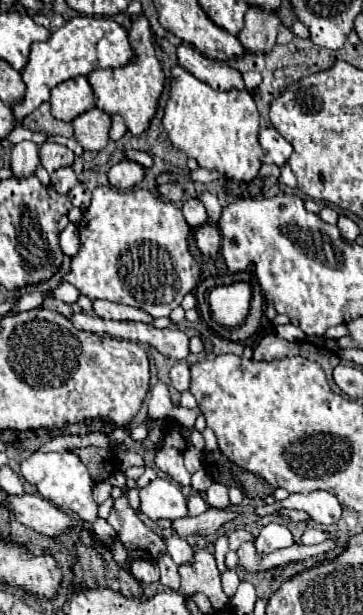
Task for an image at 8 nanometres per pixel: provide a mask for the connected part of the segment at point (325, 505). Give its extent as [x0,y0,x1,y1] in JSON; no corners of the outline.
[255,490,341,524]

